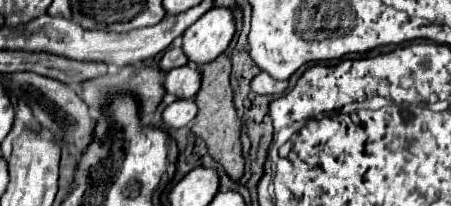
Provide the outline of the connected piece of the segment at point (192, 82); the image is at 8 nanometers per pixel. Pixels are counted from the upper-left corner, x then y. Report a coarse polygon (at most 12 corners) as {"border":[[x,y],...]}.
{"border":[[194,64],[170,70],[164,88],[176,98],[194,98],[200,72]]}

